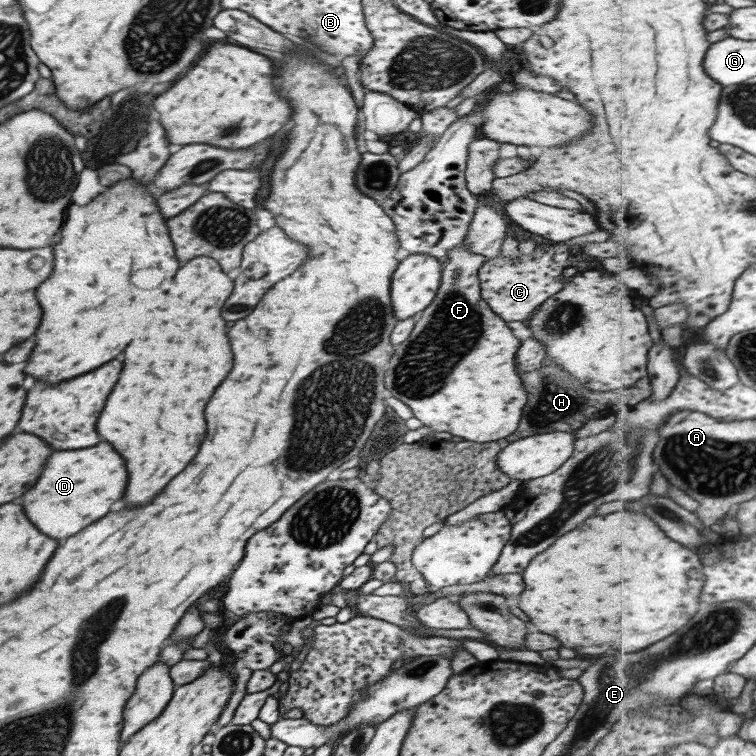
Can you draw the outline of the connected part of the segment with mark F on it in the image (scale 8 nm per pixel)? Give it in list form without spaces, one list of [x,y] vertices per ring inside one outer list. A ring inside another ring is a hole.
[[[463,242],[447,252],[447,263],[442,265],[439,289],[433,301],[420,313],[408,338],[394,347],[383,378],[389,394],[409,407],[413,417],[423,426],[433,432],[449,432],[451,436],[474,443],[492,443],[515,432],[525,404],[525,392],[513,366],[519,341],[480,298],[477,269],[484,259],[479,254],[471,254],[469,248],[465,250]],[[449,380],[457,380],[461,386],[447,388]]]

